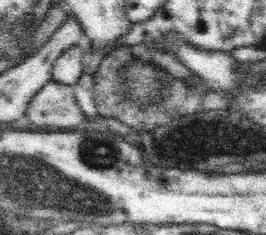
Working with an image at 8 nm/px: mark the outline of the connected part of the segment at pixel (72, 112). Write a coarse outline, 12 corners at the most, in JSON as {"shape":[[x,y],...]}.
{"shape":[[48,81],[25,119],[37,127],[91,126],[74,84]]}

